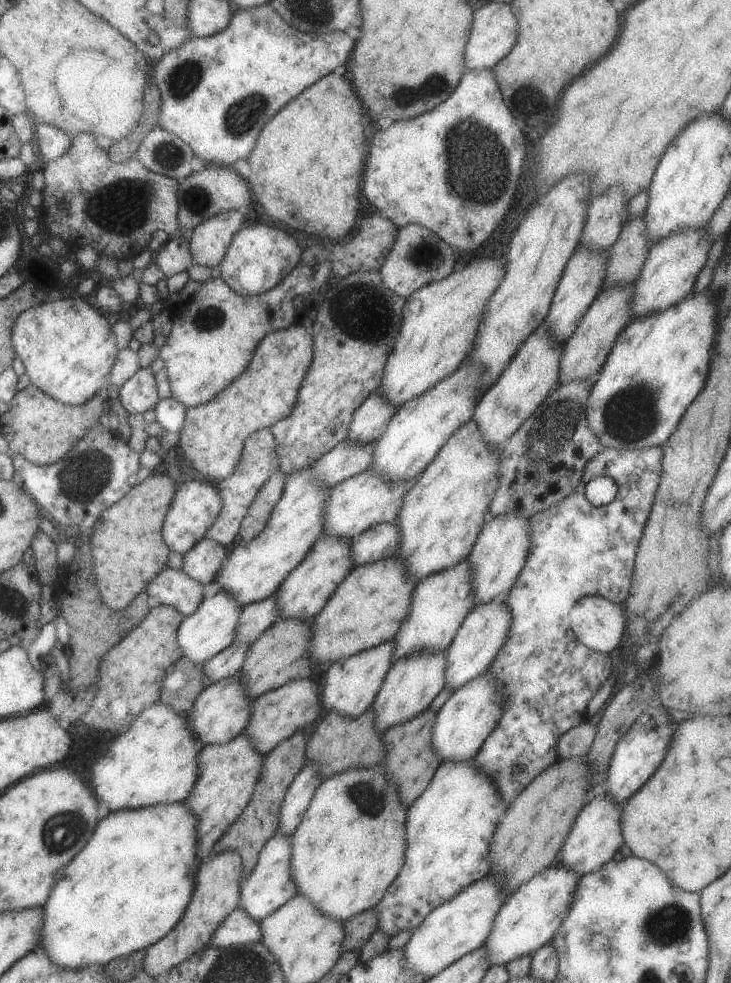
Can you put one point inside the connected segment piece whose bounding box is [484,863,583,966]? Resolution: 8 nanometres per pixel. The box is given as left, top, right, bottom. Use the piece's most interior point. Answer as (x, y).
(531, 916)

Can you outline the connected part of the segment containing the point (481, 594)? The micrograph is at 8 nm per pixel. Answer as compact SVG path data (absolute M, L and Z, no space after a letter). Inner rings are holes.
M522 510L508 511L492 517L481 528L468 560L473 570L472 586L476 606L492 599L506 598L522 572L531 543L531 522Z

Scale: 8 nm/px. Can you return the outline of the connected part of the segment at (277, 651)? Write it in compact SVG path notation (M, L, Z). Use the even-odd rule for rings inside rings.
M279 618L270 625L248 648L246 662L238 674L238 678L246 684L246 692L252 698L258 698L265 692L277 689L279 686L302 680L312 674L314 664L308 662L308 646L312 638L313 619L296 620L296 618Z

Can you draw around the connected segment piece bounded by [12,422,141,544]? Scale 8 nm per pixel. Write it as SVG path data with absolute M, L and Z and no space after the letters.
M99 422L55 464L36 465L22 456L12 458L16 468L13 481L32 497L40 512L55 524L78 526L76 536L71 539L76 544L82 534L92 534L100 514L106 508L118 502L130 488L139 483L140 454L132 450L120 434L108 430Z

